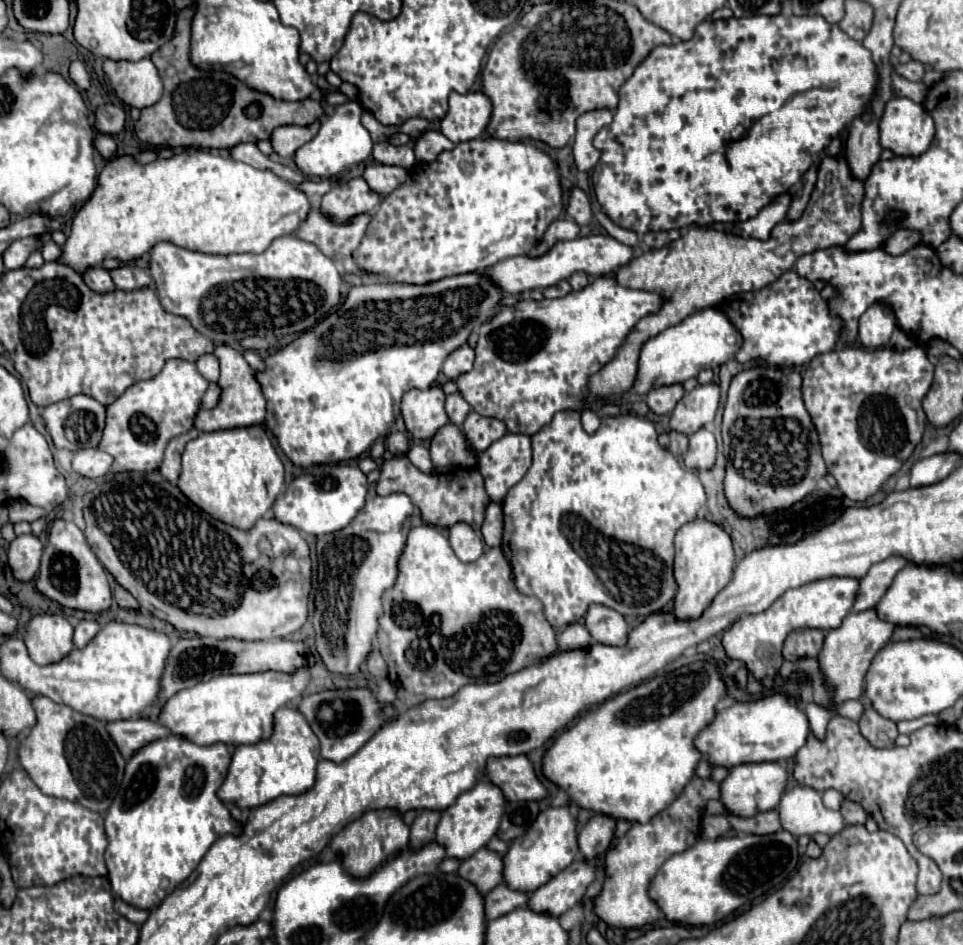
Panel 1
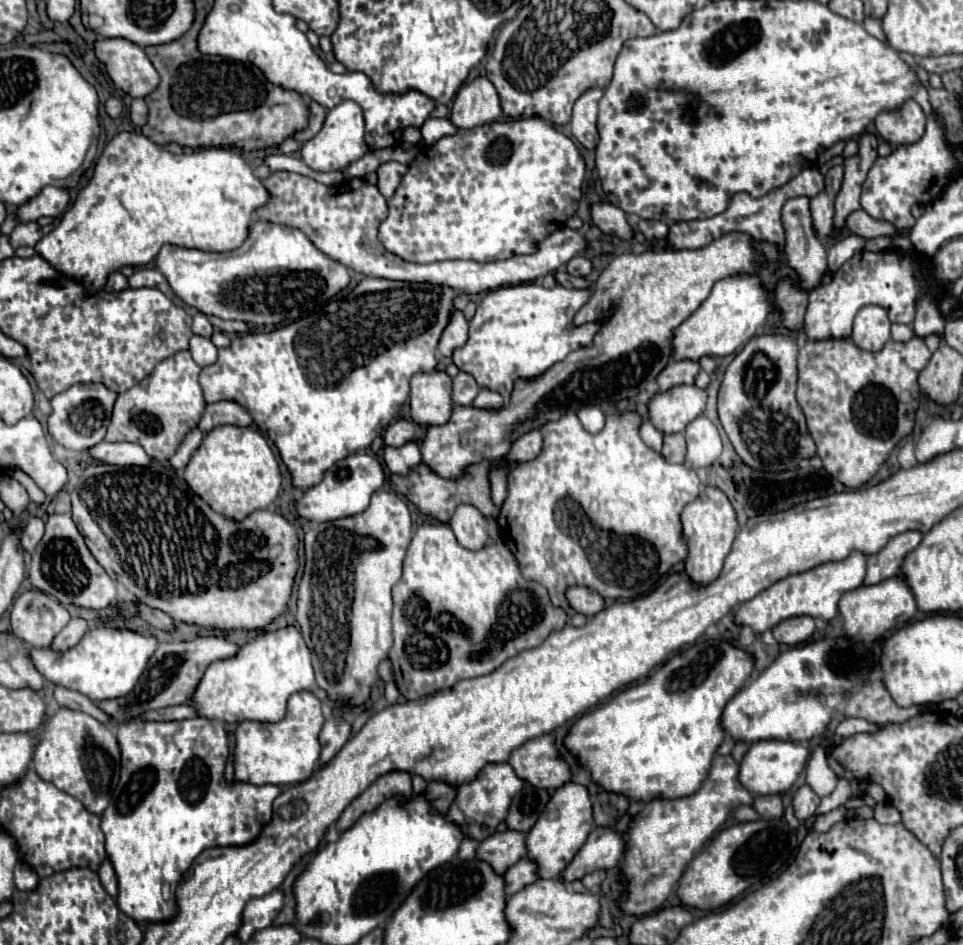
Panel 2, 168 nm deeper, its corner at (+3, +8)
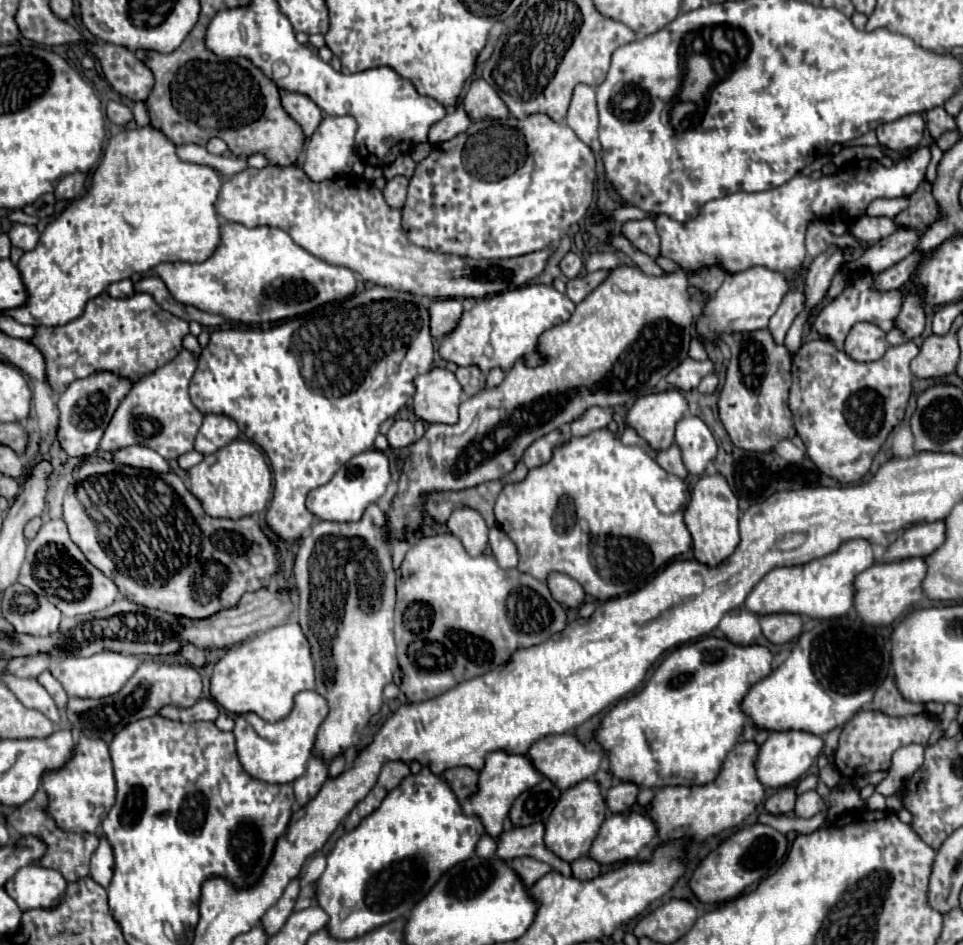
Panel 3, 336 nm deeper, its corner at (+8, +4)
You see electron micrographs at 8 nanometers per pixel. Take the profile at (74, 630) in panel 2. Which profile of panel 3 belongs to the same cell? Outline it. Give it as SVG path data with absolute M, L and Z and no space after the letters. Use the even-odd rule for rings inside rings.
M38 652L34 656L18 656L8 662L8 674L16 674L20 678L30 678L30 676L40 676L44 670L48 670L52 662L52 654L48 652Z

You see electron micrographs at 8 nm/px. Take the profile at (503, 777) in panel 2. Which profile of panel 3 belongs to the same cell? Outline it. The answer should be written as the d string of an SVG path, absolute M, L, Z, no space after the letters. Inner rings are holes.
M490 752L486 756L486 766L480 770L480 778L478 778L478 790L474 794L470 794L464 804L462 804L462 812L466 816L476 816L480 818L484 830L498 840L500 832L502 832L502 824L508 818L508 810L512 806L512 802L528 788L536 786L536 782L542 780L542 774L534 770L534 766L528 762L528 756L510 756L504 752Z

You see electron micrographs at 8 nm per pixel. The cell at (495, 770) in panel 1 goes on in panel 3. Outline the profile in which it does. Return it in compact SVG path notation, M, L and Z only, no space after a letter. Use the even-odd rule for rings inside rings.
M552 734L552 736L544 736L544 738L536 740L528 748L526 756L534 764L534 768L542 776L546 776L560 790L566 790L566 788L578 784L580 780L586 780L588 776L592 776L598 770L598 766L602 762L602 754L600 752L586 752L586 748L572 734Z

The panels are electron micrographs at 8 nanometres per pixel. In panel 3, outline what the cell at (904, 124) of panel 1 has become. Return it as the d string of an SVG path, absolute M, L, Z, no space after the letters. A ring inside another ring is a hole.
M908 114L890 122L888 126L878 126L876 136L878 142L890 150L902 152L908 148L916 148L924 134L924 120L920 114Z

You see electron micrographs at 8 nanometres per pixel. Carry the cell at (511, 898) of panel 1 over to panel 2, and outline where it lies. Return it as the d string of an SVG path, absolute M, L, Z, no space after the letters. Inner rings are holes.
M521 858L521 862L513 864L507 872L505 872L505 892L511 898L513 894L517 894L519 890L523 890L525 886L533 884L537 880L537 864L531 862L529 858Z

